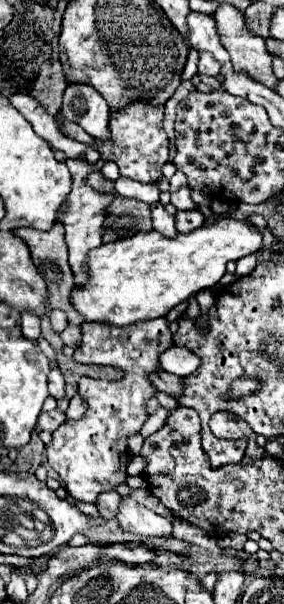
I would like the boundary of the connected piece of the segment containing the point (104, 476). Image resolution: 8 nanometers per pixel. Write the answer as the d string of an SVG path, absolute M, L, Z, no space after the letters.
M165 317L149 323L133 323L133 327L103 327L99 323L83 323L81 333L83 341L75 349L73 359L79 363L117 367L125 373L125 377L119 381L101 381L87 375L79 379L79 395L87 401L89 409L83 419L75 423L65 421L53 433L53 441L47 445L47 459L65 481L71 497L77 501L95 503L103 491L113 491L119 483L127 481L127 441L131 435L141 431L149 417L145 403L157 395L149 375L161 369L159 355L173 347L173 335Z

